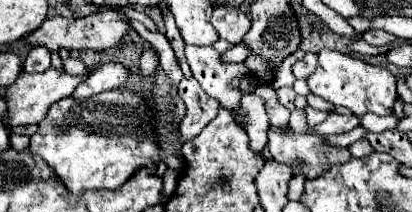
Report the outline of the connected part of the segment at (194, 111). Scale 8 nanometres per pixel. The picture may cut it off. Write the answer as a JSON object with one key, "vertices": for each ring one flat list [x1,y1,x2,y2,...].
{"vertices":[[195,77,183,79,179,83,179,95,183,97,185,105,187,105,187,115,183,117,181,125,179,125,179,133,183,141,191,141,193,137,197,137,201,133,201,129,215,119,217,109,219,109,219,101,209,97,199,81]]}

